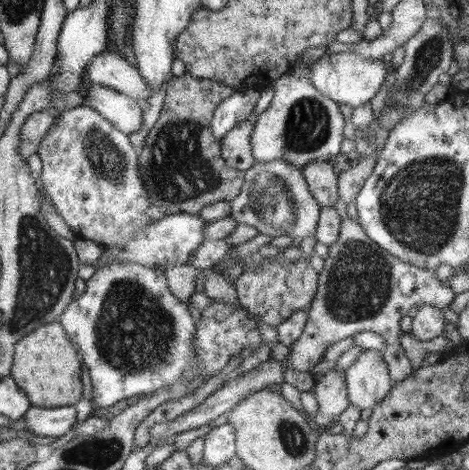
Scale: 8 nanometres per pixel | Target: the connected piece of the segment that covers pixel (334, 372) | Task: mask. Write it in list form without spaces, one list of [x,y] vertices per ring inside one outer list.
[[[334,367],[315,383],[312,389],[320,408],[314,418],[315,424],[322,430],[330,427],[330,422],[338,418],[350,405],[344,374]]]

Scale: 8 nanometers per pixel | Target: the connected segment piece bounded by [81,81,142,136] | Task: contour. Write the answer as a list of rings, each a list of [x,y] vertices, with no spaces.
[[[88,81],[81,90],[87,94],[83,104],[94,107],[117,130],[129,136],[142,128],[142,108],[135,98]]]

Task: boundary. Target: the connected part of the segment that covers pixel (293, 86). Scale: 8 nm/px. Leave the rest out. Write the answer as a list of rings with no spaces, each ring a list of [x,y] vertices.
[[[281,74],[270,84],[275,89],[270,105],[258,117],[250,142],[254,158],[261,163],[285,160],[302,170],[311,160],[333,161],[344,139],[345,118],[339,104],[324,96],[307,77]]]

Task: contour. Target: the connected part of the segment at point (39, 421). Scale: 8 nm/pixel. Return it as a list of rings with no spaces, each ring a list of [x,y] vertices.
[[[32,405],[23,419],[34,434],[57,438],[72,431],[77,421],[76,406],[45,408]]]

